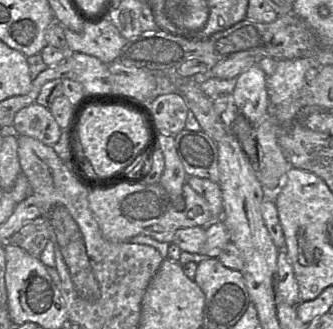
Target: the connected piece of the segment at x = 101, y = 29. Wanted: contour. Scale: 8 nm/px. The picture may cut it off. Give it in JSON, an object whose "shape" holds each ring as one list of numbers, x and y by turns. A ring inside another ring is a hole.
{"shape":[[106,19,99,24,84,24,81,32,64,28,69,53,84,53,98,58,104,64,118,60,127,43,116,26]]}

